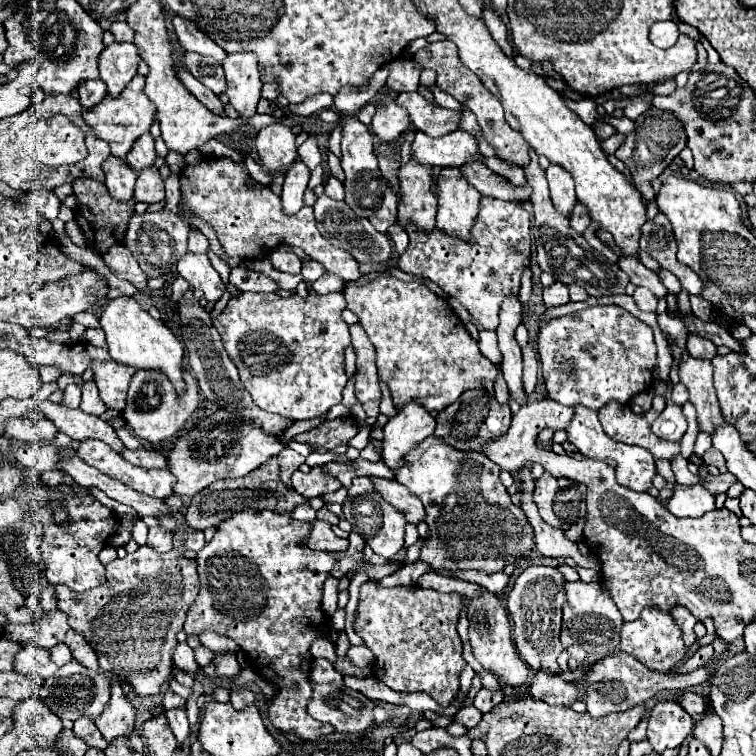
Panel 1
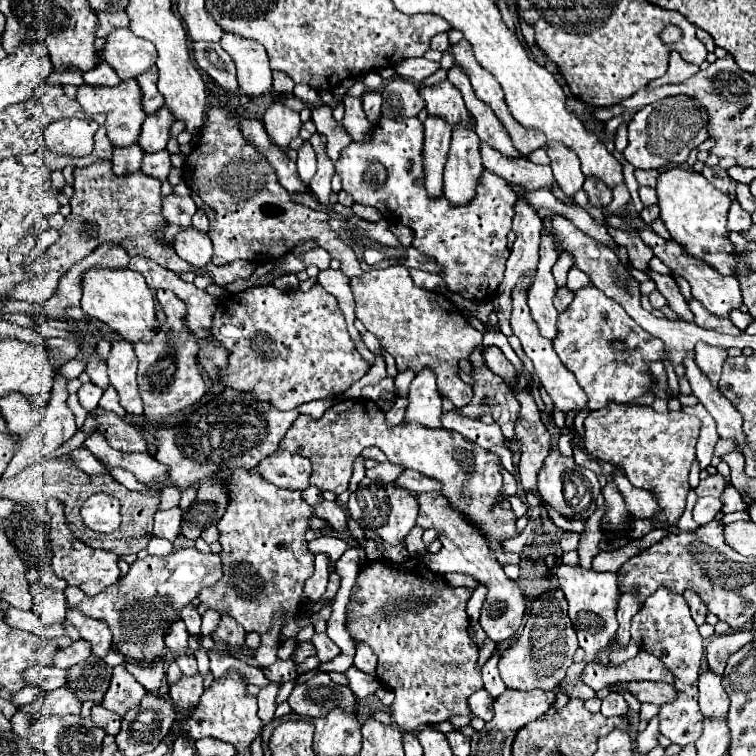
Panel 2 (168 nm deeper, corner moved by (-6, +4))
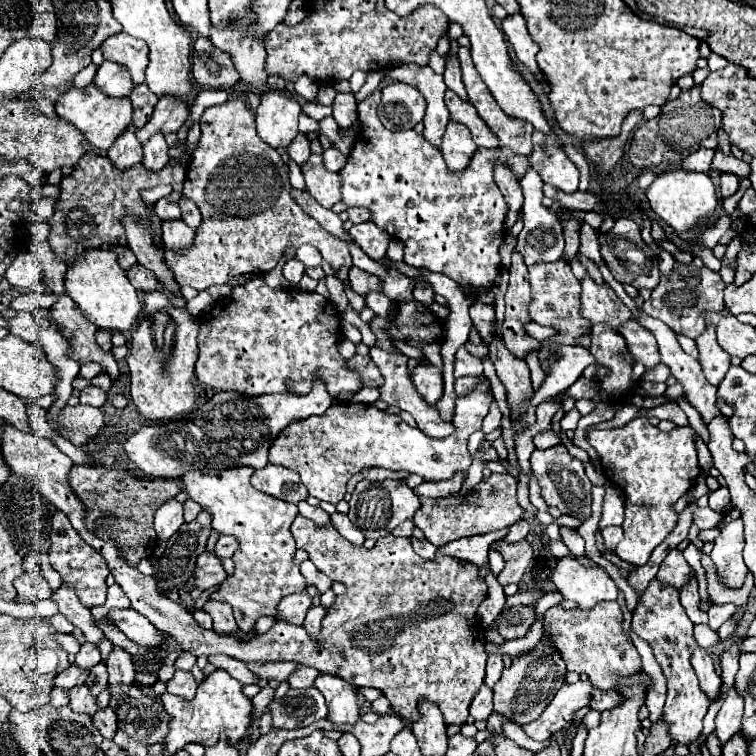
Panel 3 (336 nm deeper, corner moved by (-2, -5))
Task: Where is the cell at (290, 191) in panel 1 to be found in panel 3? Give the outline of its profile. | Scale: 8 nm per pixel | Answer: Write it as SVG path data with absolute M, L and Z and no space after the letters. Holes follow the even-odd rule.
M298 133L296 139L288 145L288 155L302 165L310 157L310 137L306 133Z

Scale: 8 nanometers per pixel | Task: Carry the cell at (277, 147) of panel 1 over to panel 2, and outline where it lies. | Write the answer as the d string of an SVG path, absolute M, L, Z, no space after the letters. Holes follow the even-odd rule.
M274 102L266 114L264 114L264 126L266 126L266 132L270 136L270 140L280 148L280 150L288 150L290 142L298 136L300 132L300 114L282 106L280 102Z

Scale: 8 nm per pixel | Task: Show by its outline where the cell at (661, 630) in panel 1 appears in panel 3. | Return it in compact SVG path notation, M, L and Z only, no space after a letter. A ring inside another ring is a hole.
M652 579L646 591L642 593L642 599L638 603L638 609L632 617L632 629L650 643L654 649L654 655L658 663L662 665L662 671L668 679L668 697L664 705L664 719L670 727L670 735L674 741L690 745L700 733L702 733L702 719L710 707L710 697L700 689L698 677L694 675L694 669L690 665L690 655L696 647L694 635L692 635L692 623L680 605L680 591L674 589L668 583L662 583L658 579Z

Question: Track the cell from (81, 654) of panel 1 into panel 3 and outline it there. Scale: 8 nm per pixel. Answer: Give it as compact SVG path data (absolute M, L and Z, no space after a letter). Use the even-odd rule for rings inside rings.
M60 585L54 593L52 593L52 601L58 605L58 611L74 625L74 627L80 627L86 635L86 641L98 645L98 641L104 637L102 631L94 625L94 617L90 613L90 609L86 609L78 595L76 595L76 589L72 585Z

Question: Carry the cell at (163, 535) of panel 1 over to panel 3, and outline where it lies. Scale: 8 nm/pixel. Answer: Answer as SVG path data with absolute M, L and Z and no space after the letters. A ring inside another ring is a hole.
M176 499L166 501L166 503L156 511L156 517L154 517L154 527L156 527L158 539L160 539L160 541L170 539L170 537L180 529L182 523L184 523L182 503L176 501Z

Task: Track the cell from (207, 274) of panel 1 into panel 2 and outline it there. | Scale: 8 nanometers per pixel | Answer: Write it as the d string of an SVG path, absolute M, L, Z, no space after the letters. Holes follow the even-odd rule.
M194 228L184 230L182 234L176 234L174 250L196 270L204 270L212 262L212 242L208 234L198 234Z

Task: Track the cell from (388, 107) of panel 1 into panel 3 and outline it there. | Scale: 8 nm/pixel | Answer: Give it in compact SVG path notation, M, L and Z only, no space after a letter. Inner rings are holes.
M392 81L382 89L382 101L378 105L378 119L390 131L414 129L422 121L426 101L414 85Z

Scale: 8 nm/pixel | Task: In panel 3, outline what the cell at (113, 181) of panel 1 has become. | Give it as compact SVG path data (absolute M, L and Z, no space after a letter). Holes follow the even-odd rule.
M130 125L126 131L118 135L114 145L108 149L108 159L118 169L128 169L134 163L142 161L142 143L136 139L136 127Z

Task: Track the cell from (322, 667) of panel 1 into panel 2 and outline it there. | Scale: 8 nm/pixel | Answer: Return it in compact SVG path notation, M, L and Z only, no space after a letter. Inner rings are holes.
M314 634L312 636L312 644L318 650L320 662L328 662L328 660L332 660L332 658L336 658L340 654L340 648L326 634Z

